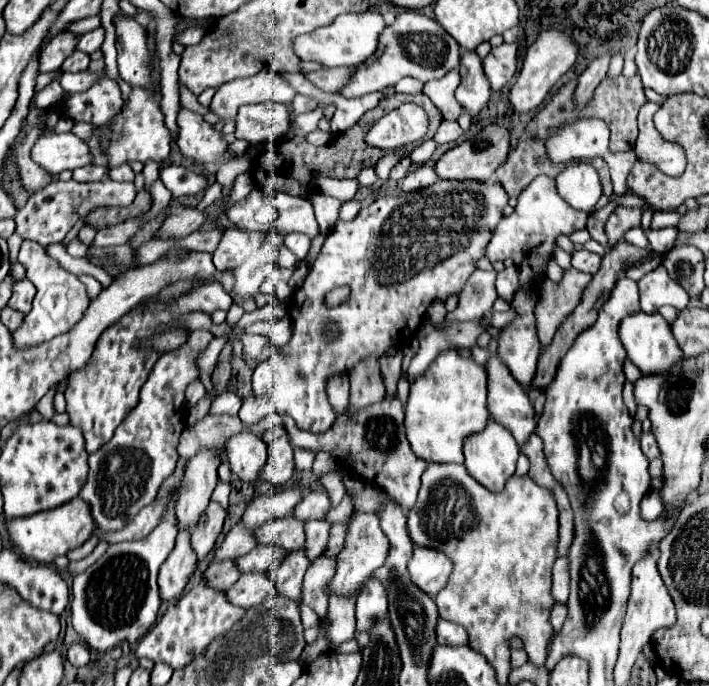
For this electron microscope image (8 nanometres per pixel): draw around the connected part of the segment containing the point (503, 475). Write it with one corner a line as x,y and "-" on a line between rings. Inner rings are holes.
489,422
481,434
473,434
465,440
465,466
469,474
475,480
481,480
481,484
491,492
501,492
505,488
507,478
515,474
517,454
519,454
519,446
515,438
509,434
509,430
505,430
495,422

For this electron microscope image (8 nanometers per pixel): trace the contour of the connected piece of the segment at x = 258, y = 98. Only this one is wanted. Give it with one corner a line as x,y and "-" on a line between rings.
261,70
251,78
237,78
219,86
209,108
221,120
229,120
235,118
239,106
243,104
261,104
271,100
291,104
295,94
297,92
283,80
281,74

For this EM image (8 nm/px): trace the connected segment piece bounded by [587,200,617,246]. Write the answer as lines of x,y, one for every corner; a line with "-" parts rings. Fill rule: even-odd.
609,200
609,204
607,204
605,208
597,210
595,214
591,214
591,216
587,218
587,230
589,230
591,238
593,238
593,240
597,240
601,246
607,246
607,234
605,234
603,226
605,226
605,222
607,222
609,214
611,214
615,208
617,208
615,200

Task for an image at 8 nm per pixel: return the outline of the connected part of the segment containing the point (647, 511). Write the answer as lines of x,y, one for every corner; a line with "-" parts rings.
653,490
649,496
645,496
643,500
641,500
641,518
643,520
655,520
655,518
659,518
661,516
661,510
663,510
663,504
661,504
661,500
657,498
659,496
659,490

